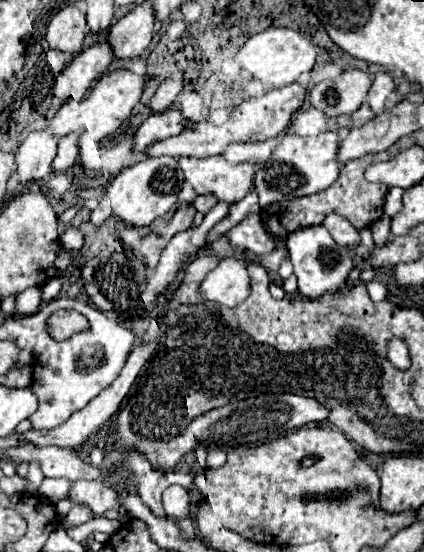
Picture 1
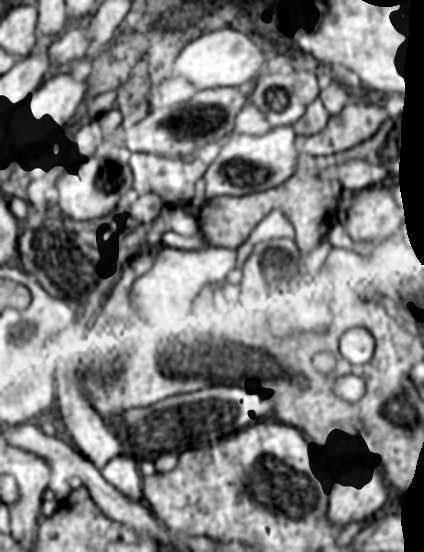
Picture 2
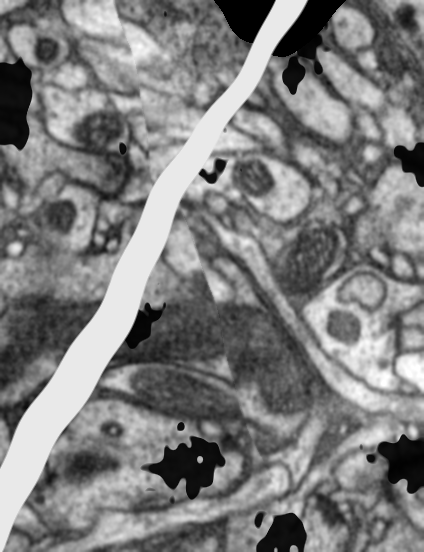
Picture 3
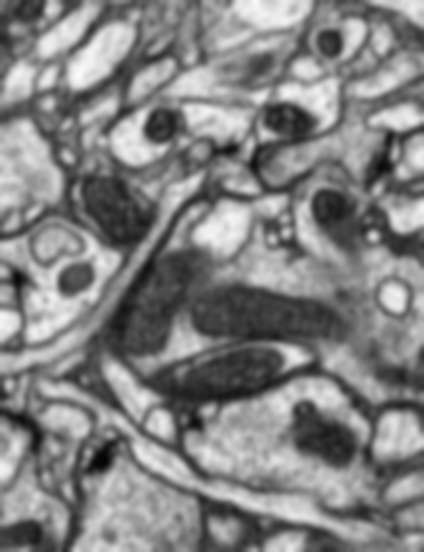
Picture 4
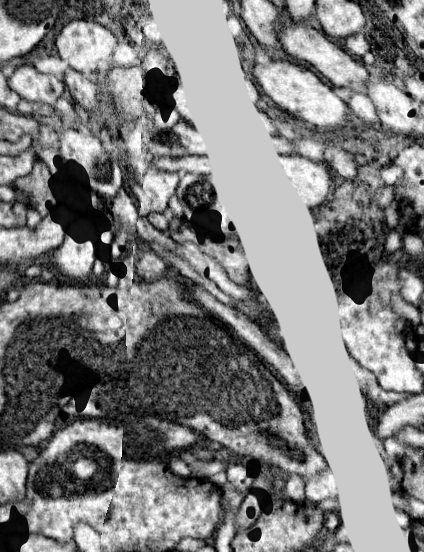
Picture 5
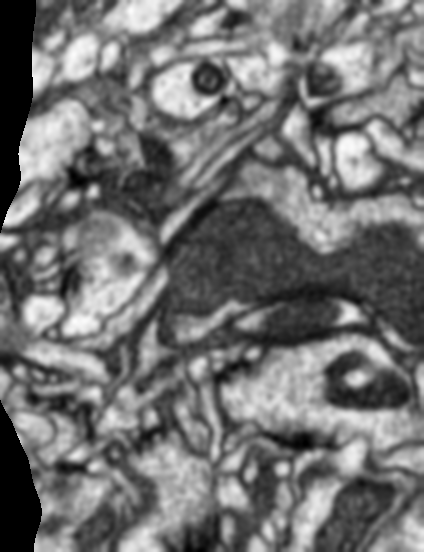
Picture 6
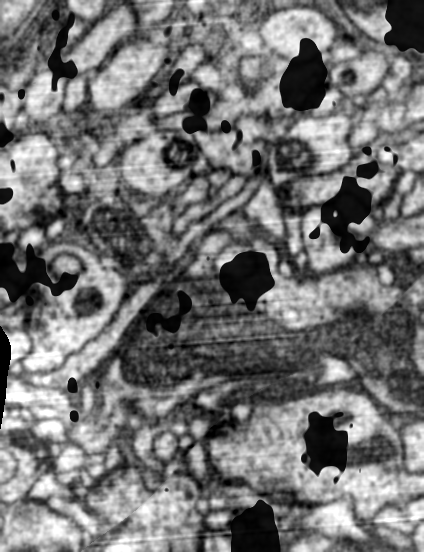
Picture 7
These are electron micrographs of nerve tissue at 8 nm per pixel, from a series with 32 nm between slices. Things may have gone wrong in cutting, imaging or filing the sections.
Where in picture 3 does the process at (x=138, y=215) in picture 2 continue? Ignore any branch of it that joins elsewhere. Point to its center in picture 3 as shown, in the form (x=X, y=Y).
(x=217, y=205)

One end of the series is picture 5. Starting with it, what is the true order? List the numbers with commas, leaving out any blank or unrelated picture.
5, 6, 7, 1, 3, 4, 2

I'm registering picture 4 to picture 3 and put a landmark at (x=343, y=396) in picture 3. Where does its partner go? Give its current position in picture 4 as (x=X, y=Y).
(x=80, y=346)

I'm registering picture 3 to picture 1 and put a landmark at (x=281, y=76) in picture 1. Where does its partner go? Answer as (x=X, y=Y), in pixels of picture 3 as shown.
(x=98, y=28)

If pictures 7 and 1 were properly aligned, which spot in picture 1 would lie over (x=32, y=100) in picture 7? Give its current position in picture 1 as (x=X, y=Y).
(x=25, y=158)

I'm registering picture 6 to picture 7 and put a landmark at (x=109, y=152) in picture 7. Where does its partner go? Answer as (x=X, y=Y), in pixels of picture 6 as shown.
(x=139, y=79)

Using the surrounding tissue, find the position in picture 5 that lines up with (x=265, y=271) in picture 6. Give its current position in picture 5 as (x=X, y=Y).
(x=168, y=386)

